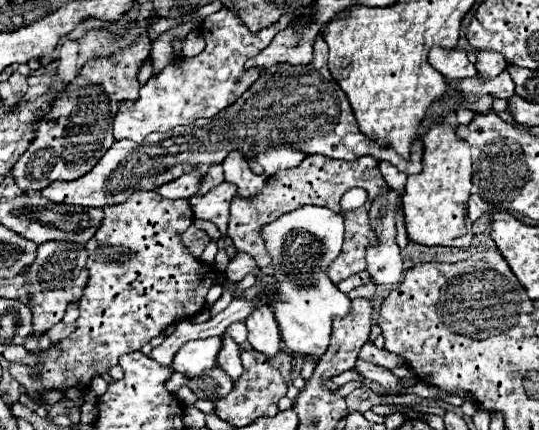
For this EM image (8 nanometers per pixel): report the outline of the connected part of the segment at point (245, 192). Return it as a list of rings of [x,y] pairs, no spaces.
[[[230,152],[226,160],[222,162],[224,166],[224,178],[227,182],[234,182],[238,188],[240,196],[254,196],[260,192],[260,184],[268,180],[266,174],[256,176],[246,162],[244,152]]]

